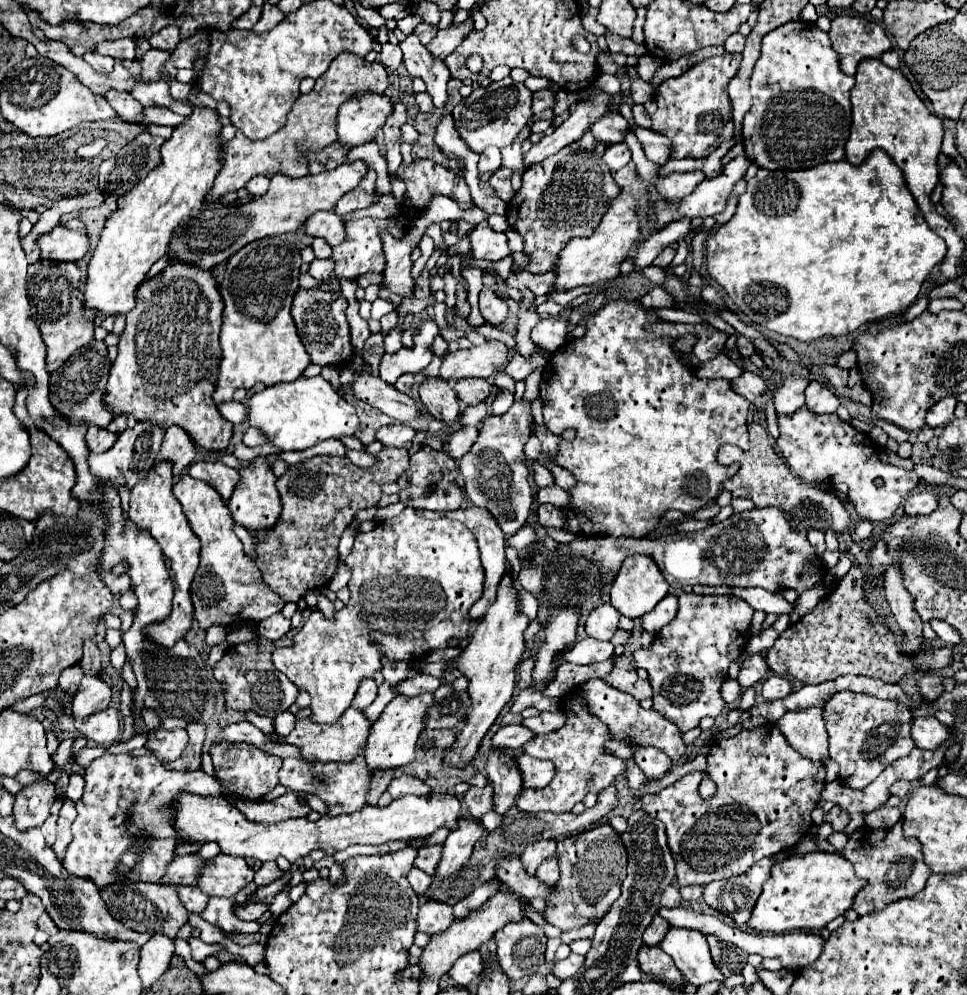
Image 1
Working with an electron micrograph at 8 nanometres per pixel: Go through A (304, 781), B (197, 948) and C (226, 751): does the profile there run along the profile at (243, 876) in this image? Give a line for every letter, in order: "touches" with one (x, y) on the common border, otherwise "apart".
A: apart
B: apart
C: apart

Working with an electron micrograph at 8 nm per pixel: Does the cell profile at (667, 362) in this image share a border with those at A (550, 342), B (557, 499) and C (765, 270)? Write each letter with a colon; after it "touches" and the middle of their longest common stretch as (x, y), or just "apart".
A: touches (560, 346)
B: touches (568, 501)
C: apart

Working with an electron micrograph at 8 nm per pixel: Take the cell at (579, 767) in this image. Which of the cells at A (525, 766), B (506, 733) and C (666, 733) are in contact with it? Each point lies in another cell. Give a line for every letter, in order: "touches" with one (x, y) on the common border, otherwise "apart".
A: touches (541, 759)
B: touches (528, 740)
C: touches (594, 714)

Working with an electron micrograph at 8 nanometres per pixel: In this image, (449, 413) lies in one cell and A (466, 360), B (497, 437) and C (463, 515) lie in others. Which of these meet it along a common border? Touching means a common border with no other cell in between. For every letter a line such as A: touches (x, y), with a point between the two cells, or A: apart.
A: touches (446, 379)
B: apart
C: apart

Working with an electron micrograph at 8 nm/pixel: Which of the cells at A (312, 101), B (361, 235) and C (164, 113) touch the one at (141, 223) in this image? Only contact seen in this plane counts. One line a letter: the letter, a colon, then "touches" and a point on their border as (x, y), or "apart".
A: touches (218, 172)
B: apart
C: touches (180, 123)

